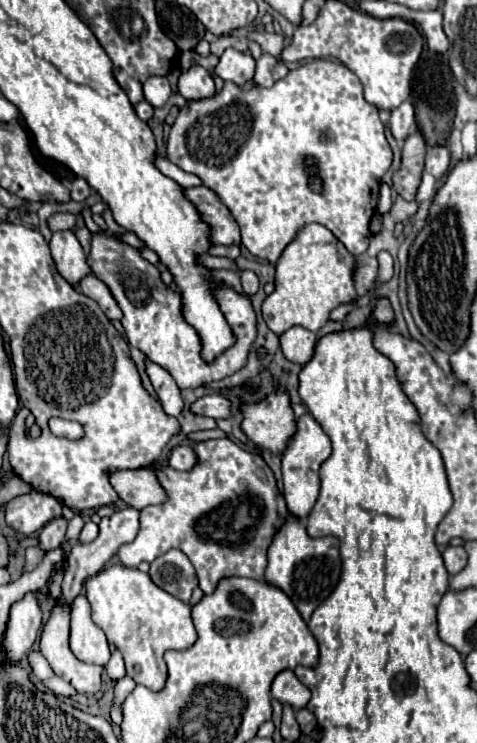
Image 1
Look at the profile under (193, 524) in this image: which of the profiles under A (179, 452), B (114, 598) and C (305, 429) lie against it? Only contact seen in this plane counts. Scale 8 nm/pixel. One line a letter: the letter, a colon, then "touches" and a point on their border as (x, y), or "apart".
A: touches (186, 469)
B: touches (126, 565)
C: touches (285, 503)

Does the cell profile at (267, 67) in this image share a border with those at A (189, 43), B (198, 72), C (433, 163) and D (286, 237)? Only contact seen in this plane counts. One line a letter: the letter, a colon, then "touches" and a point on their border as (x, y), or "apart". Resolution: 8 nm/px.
A: apart
B: apart
C: apart
D: touches (274, 83)

